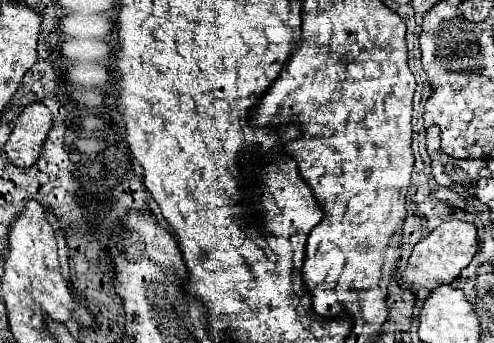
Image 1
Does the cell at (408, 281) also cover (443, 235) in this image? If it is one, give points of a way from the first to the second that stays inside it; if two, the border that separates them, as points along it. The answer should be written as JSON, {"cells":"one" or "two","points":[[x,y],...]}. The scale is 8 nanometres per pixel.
{"cells":"one","points":[[440,264]]}

